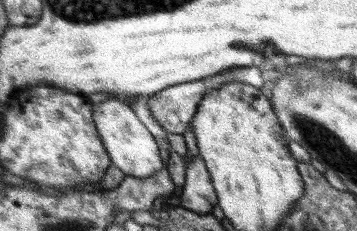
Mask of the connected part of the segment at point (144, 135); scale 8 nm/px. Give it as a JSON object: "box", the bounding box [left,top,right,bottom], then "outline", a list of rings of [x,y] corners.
{"box":[95,98,163,178],"outline":[[[107,98],[95,103],[95,124],[99,124],[98,132],[103,132],[103,144],[107,144],[110,159],[115,160],[115,166],[125,175],[147,178],[163,168],[163,160],[159,156],[159,146],[151,132],[139,122],[135,112],[123,102]]]}

